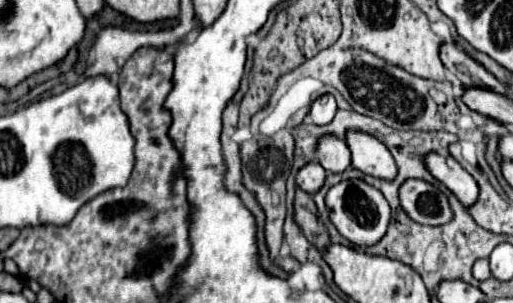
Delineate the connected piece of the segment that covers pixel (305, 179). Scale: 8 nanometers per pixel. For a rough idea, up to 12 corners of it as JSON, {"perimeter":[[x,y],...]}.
{"perimeter":[[317,162],[299,168],[295,182],[315,194],[325,182],[325,170]]}

